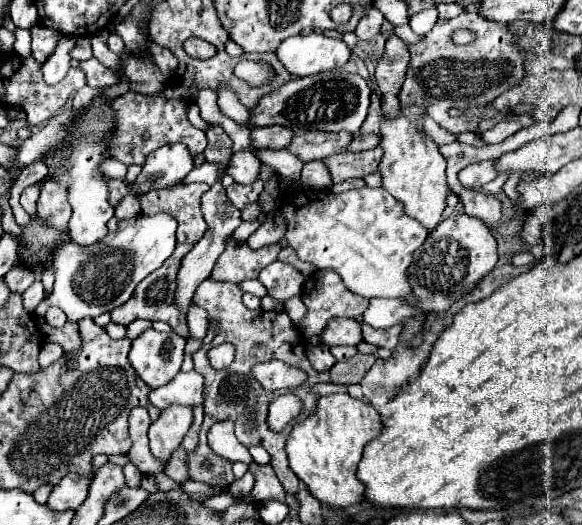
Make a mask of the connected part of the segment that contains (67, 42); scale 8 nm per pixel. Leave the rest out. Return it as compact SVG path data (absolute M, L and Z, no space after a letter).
M63 36L63 38L59 40L55 52L53 52L53 54L47 58L47 62L41 66L43 80L45 80L49 86L53 86L53 84L57 84L57 82L61 82L61 80L65 78L67 70L71 68L71 66L69 66L69 60L71 60L69 50L71 50L73 46L75 46L75 38Z

